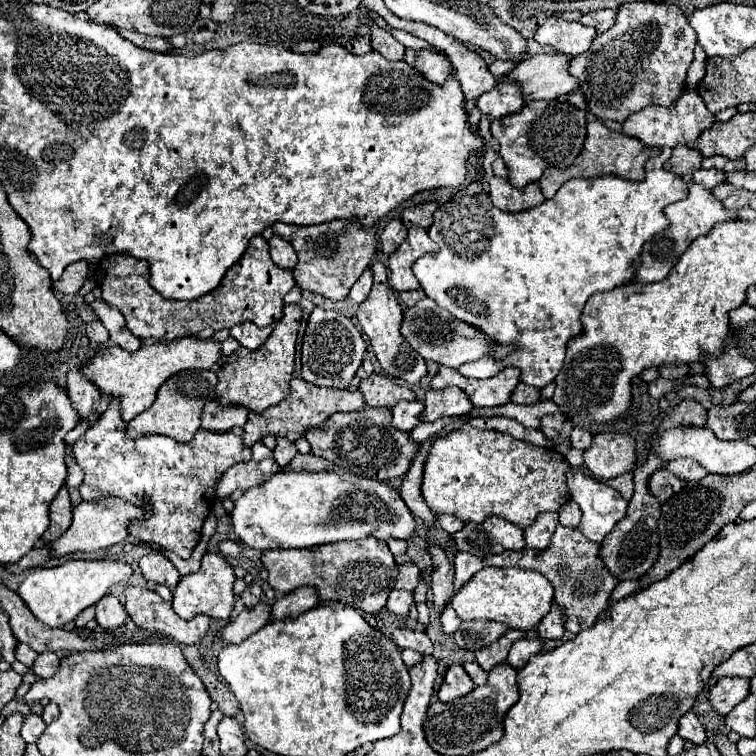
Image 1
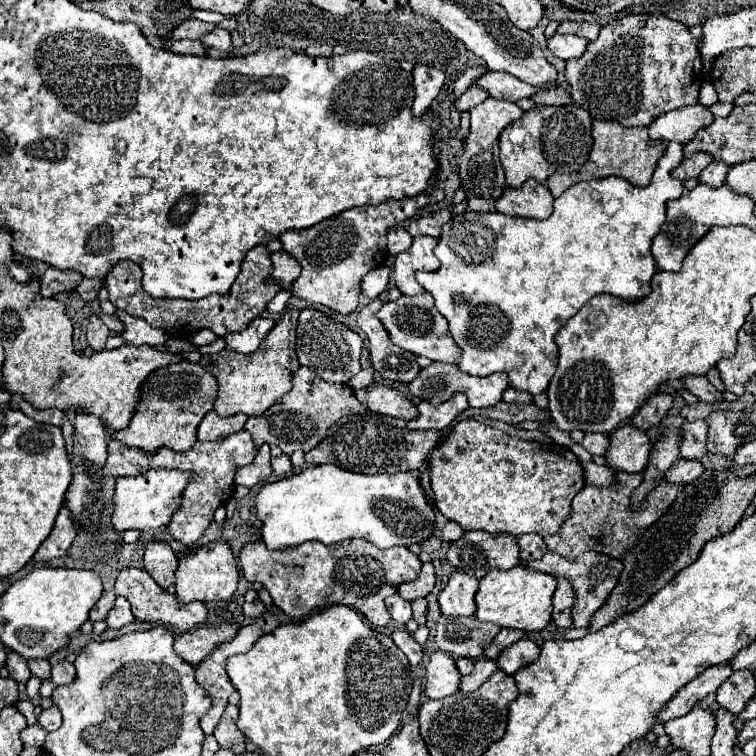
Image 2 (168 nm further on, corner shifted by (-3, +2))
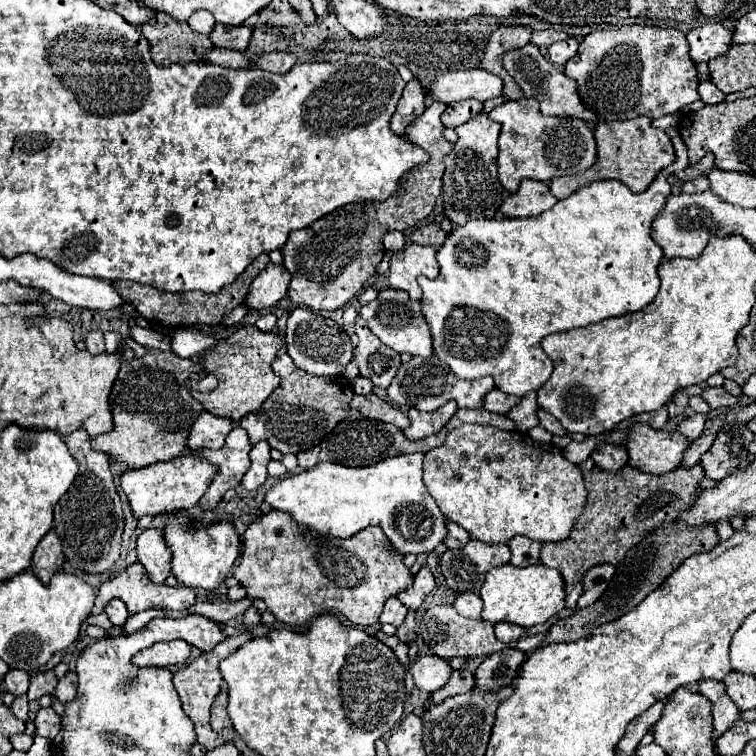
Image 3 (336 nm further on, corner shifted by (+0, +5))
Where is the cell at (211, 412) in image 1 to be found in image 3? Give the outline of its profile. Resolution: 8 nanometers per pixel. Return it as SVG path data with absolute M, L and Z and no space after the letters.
M202 412L190 430L186 446L190 450L194 450L194 448L218 450L224 446L224 438L232 428L234 428L234 422L220 418L220 416L214 416L210 412Z

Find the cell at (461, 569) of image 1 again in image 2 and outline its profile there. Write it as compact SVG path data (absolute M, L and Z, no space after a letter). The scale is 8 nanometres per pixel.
M455 569L449 583L439 593L439 607L445 617L457 617L457 615L473 615L475 613L475 597L477 593L477 579L469 573L461 573L461 569Z

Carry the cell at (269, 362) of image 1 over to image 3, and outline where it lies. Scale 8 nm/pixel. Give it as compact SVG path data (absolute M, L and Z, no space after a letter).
M238 326L228 336L218 336L216 346L206 348L204 352L196 354L194 362L202 366L202 370L216 376L218 386L206 394L194 394L196 400L202 402L204 410L230 418L232 422L240 422L242 416L250 412L258 412L262 402L274 392L274 388L280 384L280 378L272 370L272 362L276 358L278 348L282 346L276 332L262 332L256 326Z

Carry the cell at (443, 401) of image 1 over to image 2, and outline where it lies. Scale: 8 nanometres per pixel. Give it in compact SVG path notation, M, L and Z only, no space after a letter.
M455 393L449 401L441 405L433 405L429 401L421 401L417 405L419 417L413 421L407 421L409 429L445 429L459 413L463 413L469 407L467 397L463 393Z

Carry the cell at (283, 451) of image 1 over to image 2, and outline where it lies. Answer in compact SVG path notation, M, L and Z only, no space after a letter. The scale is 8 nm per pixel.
M279 455L279 457L273 457L271 459L271 465L273 465L273 471L277 473L277 475L285 475L285 473L289 473L291 469L293 469L293 465L291 465L291 459L289 459L289 455Z

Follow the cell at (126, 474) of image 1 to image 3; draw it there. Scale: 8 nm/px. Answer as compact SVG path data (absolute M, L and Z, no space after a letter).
M238 424L226 436L224 448L220 448L220 450L204 450L204 448L188 450L188 452L196 452L198 456L202 454L202 458L206 458L218 466L218 474L216 474L214 482L210 484L208 492L198 502L204 510L212 510L230 488L240 484L242 476L250 468L250 456L248 456L250 450L252 450L252 446L248 442L248 434Z

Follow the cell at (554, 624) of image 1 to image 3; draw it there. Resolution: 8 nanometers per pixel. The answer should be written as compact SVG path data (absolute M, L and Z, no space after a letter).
M700 464L690 468L676 468L666 474L650 474L638 468L626 466L616 474L610 472L586 472L586 490L588 502L582 516L576 520L574 530L562 542L542 544L540 562L560 570L566 582L566 606L576 608L578 598L582 596L582 578L584 574L598 564L618 564L626 552L636 546L644 534L658 530L664 522L672 522L680 512L686 510L698 496L698 482L704 478Z

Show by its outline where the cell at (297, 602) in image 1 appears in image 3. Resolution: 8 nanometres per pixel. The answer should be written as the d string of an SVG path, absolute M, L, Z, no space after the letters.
M240 632L238 636L230 636L226 638L224 642L220 642L212 652L208 654L200 654L196 660L192 660L190 664L182 666L180 670L174 672L172 676L172 682L174 682L174 688L180 696L180 702L182 702L182 710L186 712L186 716L194 722L194 732L196 732L196 742L200 742L206 750L214 750L218 746L224 746L226 740L222 736L218 736L212 728L210 728L210 706L220 690L220 684L224 682L222 680L222 674L218 672L218 662L226 656L230 656L232 652L236 652L240 646L244 646L252 636L248 632Z

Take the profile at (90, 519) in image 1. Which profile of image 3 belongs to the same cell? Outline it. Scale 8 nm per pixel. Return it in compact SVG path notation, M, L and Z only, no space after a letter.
M180 454L170 462L146 466L140 470L126 470L120 478L120 486L126 492L136 518L170 514L174 510L188 510L190 506L194 506L206 494L216 472L218 468L204 458L196 454Z

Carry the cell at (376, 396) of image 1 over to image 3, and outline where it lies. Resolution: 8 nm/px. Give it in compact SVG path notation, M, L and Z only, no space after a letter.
M356 394L350 400L350 408L358 410L368 420L378 420L378 422L394 424L398 430L406 430L406 426L410 426L410 422L408 422L404 412L400 412L398 408L394 408L386 400L378 398L376 394L368 394L368 396L358 396Z

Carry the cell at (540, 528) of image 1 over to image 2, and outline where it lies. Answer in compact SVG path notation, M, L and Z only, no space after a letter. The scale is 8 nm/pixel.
M521 535L519 539L519 547L521 547L521 559L523 561L533 561L533 559L541 559L547 553L547 545L543 541L541 535Z

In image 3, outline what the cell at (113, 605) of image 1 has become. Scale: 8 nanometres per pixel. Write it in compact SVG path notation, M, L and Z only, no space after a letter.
M110 600L106 604L106 610L104 612L108 614L110 622L116 624L116 626L122 626L126 622L126 618L128 618L128 610L126 610L126 606L124 606L122 600Z

